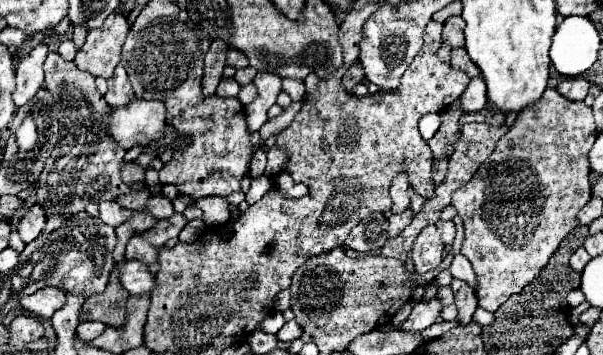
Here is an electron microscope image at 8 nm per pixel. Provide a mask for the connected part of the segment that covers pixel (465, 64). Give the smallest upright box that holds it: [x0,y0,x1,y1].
[450,48,480,78]

